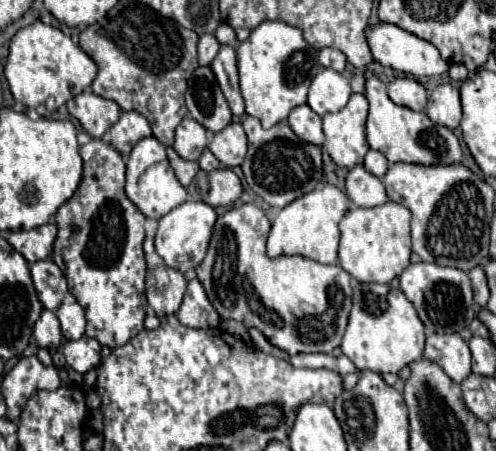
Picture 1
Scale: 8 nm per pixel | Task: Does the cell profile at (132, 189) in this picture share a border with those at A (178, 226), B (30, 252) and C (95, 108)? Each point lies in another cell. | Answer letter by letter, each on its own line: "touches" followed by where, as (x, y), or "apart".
A: touches (173, 208)
B: apart
C: apart

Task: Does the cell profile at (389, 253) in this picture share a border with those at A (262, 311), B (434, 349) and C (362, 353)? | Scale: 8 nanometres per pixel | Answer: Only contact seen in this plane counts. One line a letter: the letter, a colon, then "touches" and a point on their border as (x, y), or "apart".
A: touches (346, 270)
B: apart
C: touches (370, 282)

